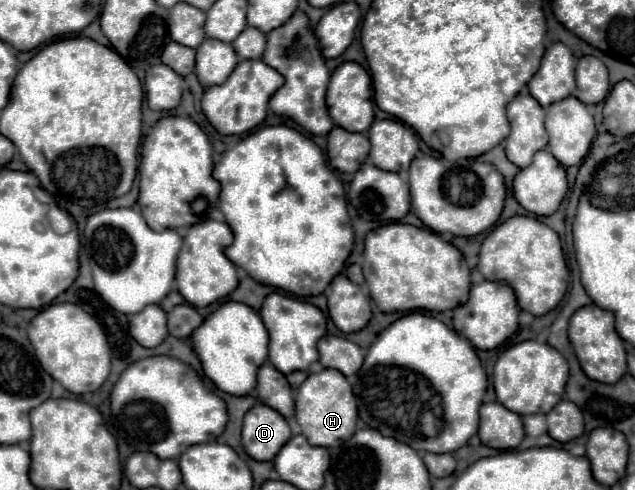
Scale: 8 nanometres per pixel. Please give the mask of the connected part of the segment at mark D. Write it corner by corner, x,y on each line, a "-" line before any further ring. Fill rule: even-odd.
258,404
244,416
242,446
250,458
266,462
274,460
280,448
288,442
290,428
282,414
276,414
270,406

